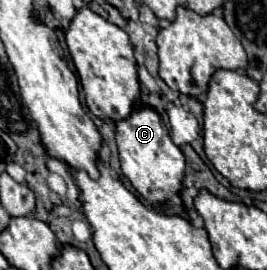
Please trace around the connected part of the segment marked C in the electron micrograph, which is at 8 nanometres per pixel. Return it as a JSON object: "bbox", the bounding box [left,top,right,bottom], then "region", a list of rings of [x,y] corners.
{"bbox":[117,107,185,205],"region":[[[137,107],[129,119],[117,123],[117,147],[121,159],[121,171],[131,185],[151,205],[163,205],[171,197],[179,195],[185,177],[185,157],[181,149],[171,141],[171,135],[161,117],[149,107]]]}

